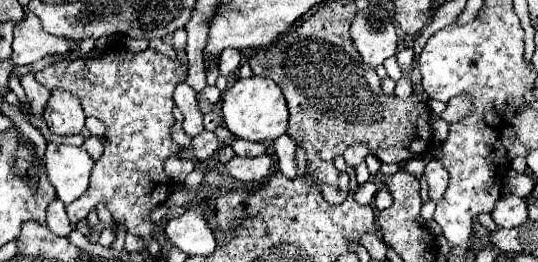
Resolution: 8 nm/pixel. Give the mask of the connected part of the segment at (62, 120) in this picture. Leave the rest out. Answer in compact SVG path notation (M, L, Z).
M54 89L44 111L44 119L56 135L76 135L84 127L84 111L80 99L64 89Z

